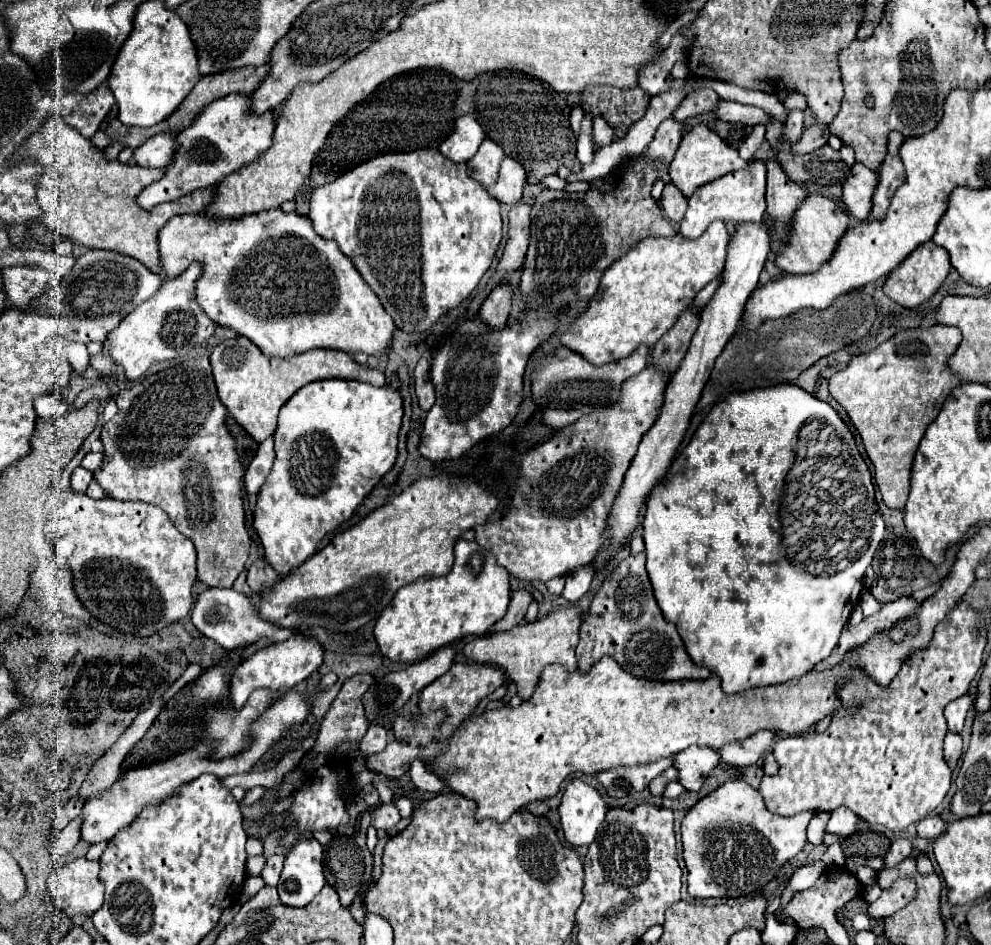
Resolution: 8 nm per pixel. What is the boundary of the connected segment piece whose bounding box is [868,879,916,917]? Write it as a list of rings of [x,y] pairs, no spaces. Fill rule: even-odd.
[[[910,879],[896,881],[892,889],[882,891],[878,901],[870,903],[868,915],[872,915],[872,917],[888,917],[888,915],[896,913],[898,909],[902,909],[914,897],[914,893],[916,893],[914,881],[910,881]]]

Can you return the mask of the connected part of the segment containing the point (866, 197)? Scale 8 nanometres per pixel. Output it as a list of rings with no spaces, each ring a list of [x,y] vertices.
[[[854,163],[850,175],[846,177],[846,181],[842,183],[842,203],[846,205],[846,213],[858,221],[864,221],[870,215],[872,209],[872,193],[874,193],[874,185],[878,181],[878,175],[870,169],[866,169],[862,163]]]

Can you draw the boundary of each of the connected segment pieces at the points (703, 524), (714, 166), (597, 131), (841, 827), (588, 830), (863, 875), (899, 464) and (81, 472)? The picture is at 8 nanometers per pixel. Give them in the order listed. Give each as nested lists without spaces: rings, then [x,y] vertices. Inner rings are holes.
[[[776,385],[776,387],[766,387],[766,389],[752,389],[752,391],[744,391],[744,393],[734,393],[730,395],[728,399],[724,399],[722,403],[718,403],[704,419],[704,423],[696,429],[696,433],[692,435],[692,441],[688,443],[688,447],[682,451],[680,457],[676,457],[672,469],[666,473],[664,481],[654,489],[654,495],[648,497],[646,501],[646,515],[644,515],[644,543],[646,543],[646,555],[648,555],[648,561],[646,561],[646,569],[648,569],[648,577],[652,581],[652,587],[654,587],[654,597],[666,617],[666,621],[674,623],[684,645],[686,645],[686,651],[688,655],[692,657],[692,661],[698,665],[698,667],[706,667],[708,671],[712,671],[714,675],[720,677],[722,681],[722,691],[726,693],[738,693],[738,691],[746,691],[746,689],[752,689],[752,687],[764,687],[764,685],[776,685],[776,683],[784,683],[784,681],[790,681],[794,677],[802,677],[806,675],[808,671],[812,671],[822,659],[826,659],[832,649],[838,645],[838,639],[840,639],[840,633],[842,629],[846,627],[854,607],[860,603],[860,593],[862,593],[862,581],[864,581],[864,573],[868,569],[868,565],[872,563],[872,557],[878,549],[878,543],[882,541],[884,537],[884,521],[882,521],[882,515],[878,511],[878,505],[876,505],[876,499],[874,499],[874,485],[872,485],[872,477],[870,477],[870,471],[868,471],[868,465],[866,461],[862,459],[862,455],[858,453],[856,449],[856,441],[854,441],[854,435],[850,433],[850,429],[844,425],[844,421],[838,417],[838,413],[824,401],[816,399],[814,395],[806,393],[804,389],[798,389],[796,385]],[[802,429],[802,459],[798,459],[798,433]]]
[[[694,125],[690,127],[680,145],[678,145],[678,151],[670,163],[670,177],[672,177],[672,183],[686,195],[690,197],[690,193],[694,193],[700,185],[708,183],[708,181],[714,181],[730,171],[740,171],[740,169],[746,169],[750,165],[750,161],[744,161],[738,151],[734,147],[730,147],[726,141],[720,139],[718,133],[710,131],[706,125]]]
[[[602,115],[594,117],[594,145],[598,147],[608,145],[610,141],[614,141],[614,133],[616,129]]]
[[[840,807],[832,813],[832,817],[826,825],[826,833],[838,833],[838,835],[846,837],[846,835],[854,833],[856,821],[858,821],[858,817],[852,811],[848,811],[846,807]]]
[[[582,779],[568,783],[558,807],[566,841],[574,847],[588,847],[604,823],[608,809],[608,803],[596,787]]]
[[[863,866],[857,869],[857,878],[865,885],[871,885],[876,882],[877,875],[878,871],[870,867]]]
[[[932,325],[928,329],[906,329],[872,349],[870,353],[862,353],[850,359],[850,363],[830,377],[830,395],[846,409],[850,421],[854,423],[864,449],[874,465],[874,479],[882,493],[886,507],[890,509],[904,509],[908,491],[910,491],[910,467],[914,453],[930,425],[936,417],[938,409],[942,409],[942,401],[950,395],[954,385],[960,385],[958,377],[954,377],[948,367],[946,359],[954,353],[962,335],[954,327]]]
[[[76,467],[74,473],[72,473],[72,477],[70,477],[72,489],[74,489],[74,491],[80,491],[80,493],[86,491],[86,487],[88,487],[90,481],[92,481],[92,471],[88,471],[88,469],[84,469],[84,467]]]

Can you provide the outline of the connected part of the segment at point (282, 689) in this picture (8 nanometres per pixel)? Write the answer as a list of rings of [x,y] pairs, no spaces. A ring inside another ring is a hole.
[[[310,637],[310,641],[284,641],[282,645],[270,645],[266,649],[256,651],[250,659],[246,659],[230,681],[230,701],[232,709],[238,711],[248,701],[248,697],[256,689],[270,689],[278,697],[286,695],[292,687],[306,681],[318,667],[322,665],[322,645]]]

